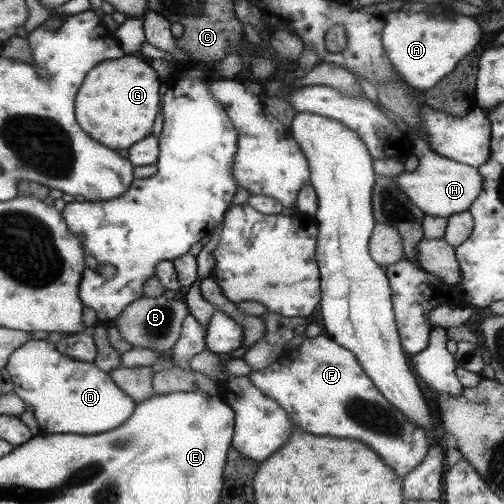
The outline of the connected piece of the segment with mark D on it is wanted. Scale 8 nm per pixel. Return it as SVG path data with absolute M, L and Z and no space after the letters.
M31 340L11 355L6 366L14 384L14 395L34 408L40 428L48 434L102 434L123 425L132 417L137 403L114 382L111 375L94 363L80 362L56 351L54 343Z

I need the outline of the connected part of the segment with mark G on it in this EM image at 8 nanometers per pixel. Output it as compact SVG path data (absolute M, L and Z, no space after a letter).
M125 54L122 58L102 62L86 76L76 96L76 118L80 118L80 126L84 126L92 138L104 142L104 146L112 146L112 150L130 149L146 138L154 126L160 112L158 88L158 74L150 64L140 60L140 55Z

